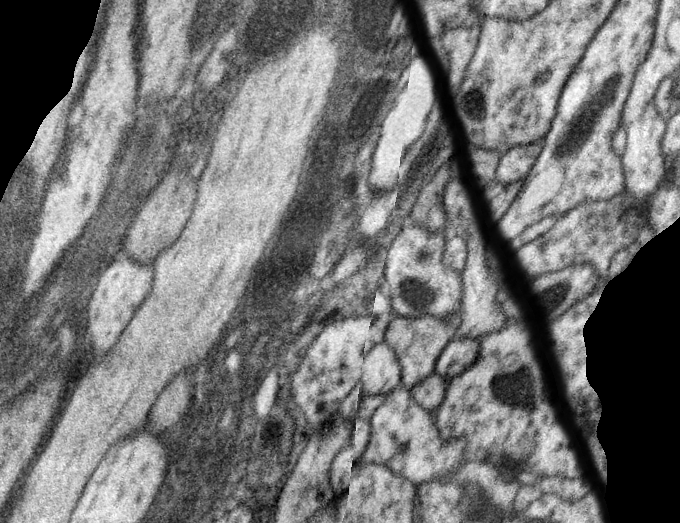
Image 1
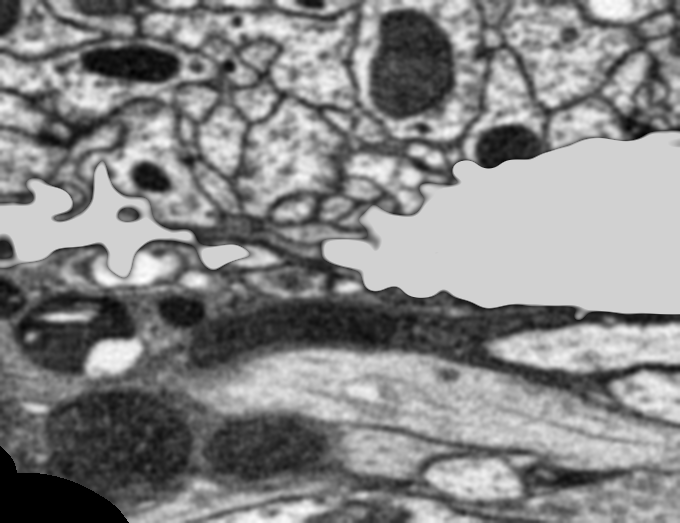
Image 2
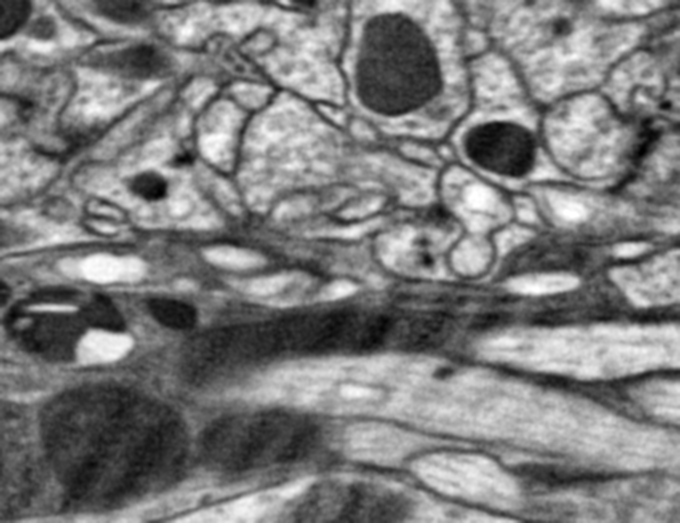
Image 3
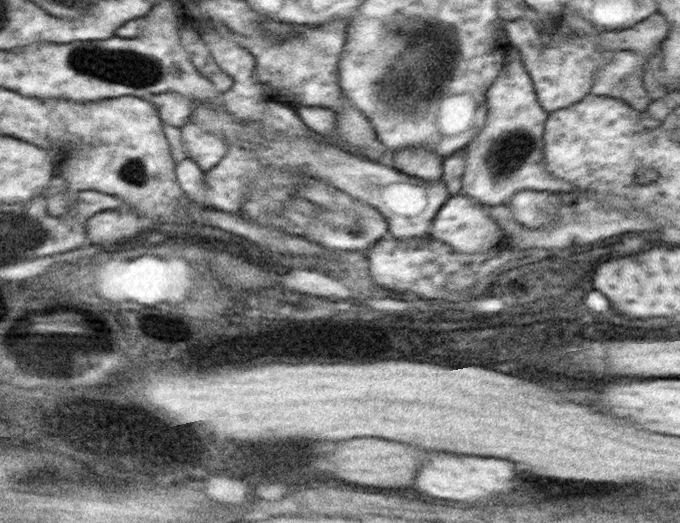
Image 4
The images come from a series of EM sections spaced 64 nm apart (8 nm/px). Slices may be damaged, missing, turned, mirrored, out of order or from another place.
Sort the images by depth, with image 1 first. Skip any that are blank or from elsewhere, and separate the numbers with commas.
1, 4, 2, 3

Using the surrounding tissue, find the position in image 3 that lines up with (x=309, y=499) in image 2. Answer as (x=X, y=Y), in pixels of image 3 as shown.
(x=303, y=485)

